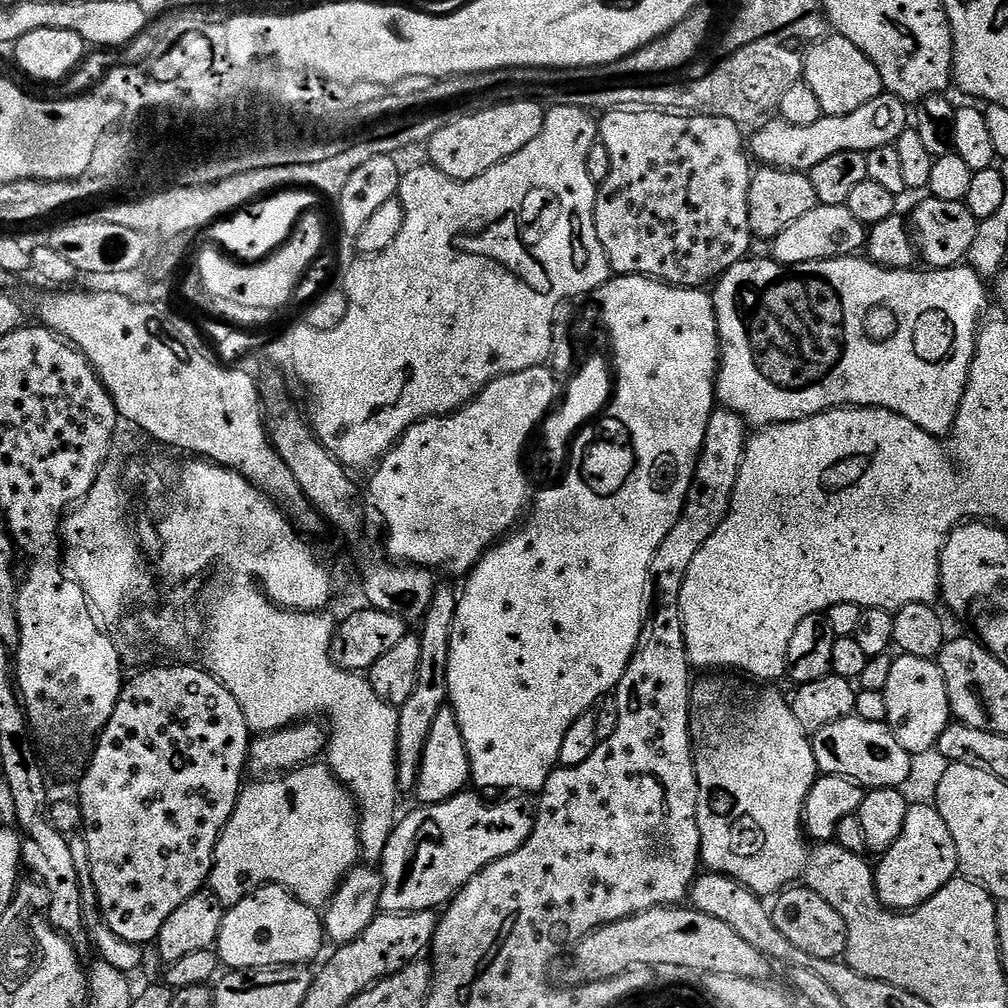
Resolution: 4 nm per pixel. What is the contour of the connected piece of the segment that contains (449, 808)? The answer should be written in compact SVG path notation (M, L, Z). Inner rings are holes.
M461 794L441 804L416 806L409 816L399 817L378 865L382 881L378 904L384 912L430 912L447 905L482 869L514 854L514 850L518 850L530 838L534 816L520 801L523 799L500 800L497 804L488 805L486 801L468 795Z

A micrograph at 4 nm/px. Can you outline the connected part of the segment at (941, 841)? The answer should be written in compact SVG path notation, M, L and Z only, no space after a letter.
M909 803L906 814L906 826L902 826L902 834L898 834L898 842L890 846L879 857L880 865L874 868L876 892L885 908L898 912L907 912L920 908L938 890L942 890L951 880L957 879L960 859L954 846L954 838L950 838L950 830L946 822L942 822L942 814L938 814L935 803Z

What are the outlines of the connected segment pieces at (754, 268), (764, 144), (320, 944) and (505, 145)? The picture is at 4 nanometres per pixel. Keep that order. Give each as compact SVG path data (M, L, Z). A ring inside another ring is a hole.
M863 255L843 256L842 258L830 258L829 260L819 260L818 262L806 262L805 264L779 264L777 260L765 258L765 260L752 260L753 258L745 258L738 261L734 266L730 266L730 270L726 270L715 281L714 289L711 293L712 305L716 311L716 325L718 326L718 334L720 335L720 368L716 371L716 398L723 407L729 408L734 414L738 414L744 420L745 425L751 426L756 430L771 428L773 424L789 424L795 420L809 420L812 416L817 416L823 412L831 412L834 408L885 408L894 414L902 414L902 418L910 418L910 422L914 422L914 426L918 426L922 430L926 430L926 434L947 437L952 431L952 427L956 424L956 415L960 409L960 403L964 397L964 391L968 385L968 375L972 369L972 359L976 353L976 338L982 327L982 319L980 315L988 308L988 292L984 289L984 284L980 281L981 273L977 269L967 266L957 266L955 268L938 268L935 270L923 270L924 272L916 272L915 267L904 269L888 269L881 267L880 264L873 263L872 260L865 258Z
M881 94L874 102L858 106L854 114L824 116L814 126L790 126L785 120L772 118L761 123L756 137L751 137L750 152L761 161L761 165L770 168L782 168L786 172L811 173L818 162L843 152L869 152L878 150L878 146L895 144L902 133L910 128L910 108L905 101L896 96Z
M266 884L251 892L245 900L231 905L222 918L220 933L214 945L214 951L220 963L228 970L259 970L261 968L291 968L311 965L311 960L326 945L326 933L321 913L309 904L297 900L292 893L277 884Z
M516 100L513 104L500 104L485 112L472 112L469 116L449 119L444 129L428 140L428 160L431 167L442 170L455 180L473 180L486 170L498 166L506 158L518 154L526 142L534 142L544 128L545 105L532 100Z

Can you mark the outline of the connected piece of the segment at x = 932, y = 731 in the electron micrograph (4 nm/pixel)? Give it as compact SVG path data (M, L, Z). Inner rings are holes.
M897 655L890 666L890 678L886 678L883 691L886 698L886 721L889 730L898 738L898 746L906 750L913 758L920 758L935 749L938 738L942 738L942 730L953 719L950 698L946 690L946 678L942 678L942 670L935 659L914 658L913 656Z

